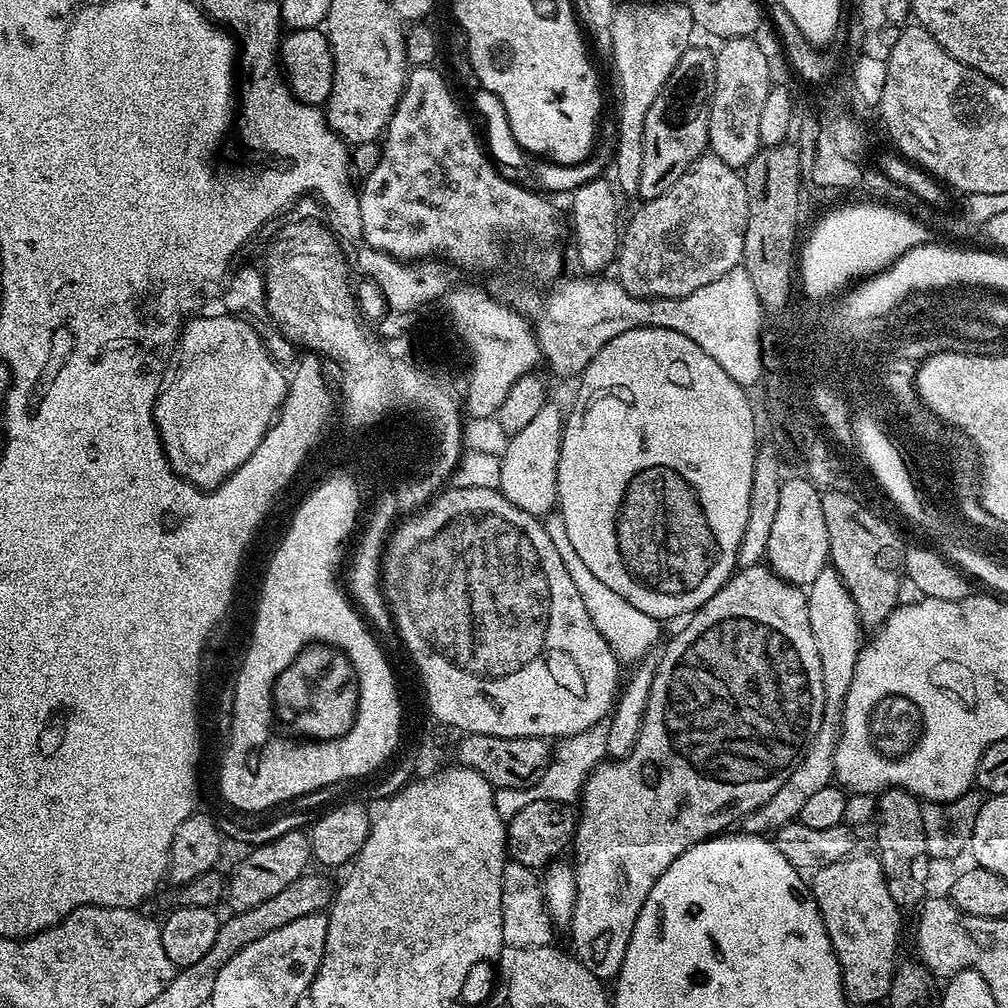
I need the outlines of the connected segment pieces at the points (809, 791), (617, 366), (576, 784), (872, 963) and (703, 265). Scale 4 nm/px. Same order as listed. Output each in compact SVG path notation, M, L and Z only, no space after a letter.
M825 566L814 582L807 585L808 613L810 614L810 630L814 630L814 642L818 645L818 662L822 662L822 686L824 687L824 719L816 729L800 765L782 782L778 794L770 798L757 810L745 816L742 821L743 831L748 834L768 834L781 828L783 824L793 823L799 817L802 806L817 790L829 787L833 781L832 755L836 749L838 720L844 703L846 690L850 686L850 678L854 674L857 654L862 647L860 631L862 625L860 615L850 598L850 590L842 582L840 575Z
M635 328L618 334L618 338L606 342L606 346L602 346L602 350L598 350L598 354L590 362L590 366L586 366L586 370L579 377L578 383L580 383L580 389L576 392L576 405L573 406L572 413L570 411L567 413L564 421L564 436L560 440L558 478L556 479L558 514L566 522L566 534L570 534L570 542L574 546L578 558L582 558L582 562L586 562L586 567L605 586L610 586L610 590L614 590L614 594L622 594L622 598L626 598L626 602L630 602L630 606L642 610L642 614L650 614L655 620L661 622L672 620L675 616L687 617L706 603L730 579L732 573L737 571L736 548L742 542L742 534L746 530L746 518L750 518L750 482L754 478L754 458L758 447L756 416L752 413L751 402L748 401L747 394L749 393L740 387L738 382L734 382L726 371L722 370L722 366L718 366L718 362L714 362L714 358L710 358L710 354L706 354L706 350L702 350L702 346L698 346L698 342L690 342L690 338L686 338L686 334L678 334L678 330L666 330L665 328Z
M603 720L592 726L590 730L559 739L553 747L547 769L536 780L536 783L526 789L495 789L495 810L498 811L499 816L507 820L514 814L518 814L518 810L530 805L531 802L575 803L582 794L584 783L589 774L608 756L606 750L608 734L608 722Z
M853 854L842 862L822 866L811 873L810 891L842 970L844 999L852 1006L870 1006L870 998L878 998L878 994L888 992L886 986L892 986L902 916L901 908L890 898L890 890L886 890L879 859Z
M711 154L698 157L666 194L639 206L623 225L620 251L614 261L615 279L630 294L680 300L702 290L714 278L722 278L743 261L746 186L743 175L722 158Z

